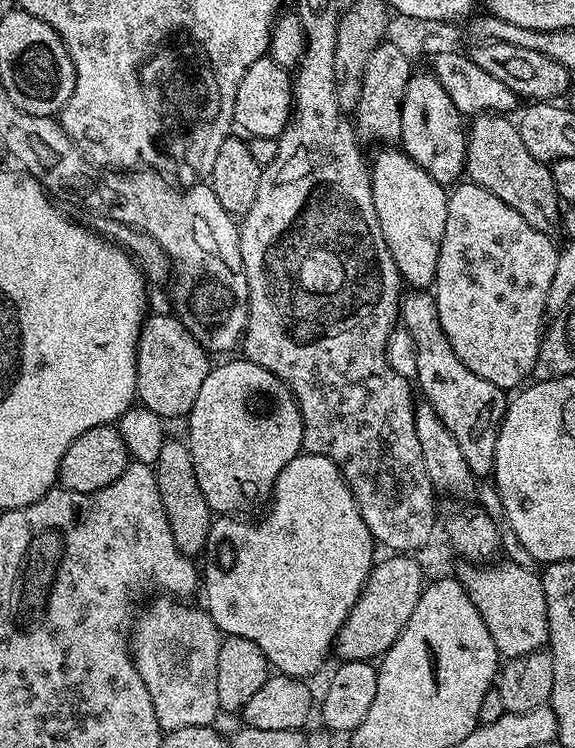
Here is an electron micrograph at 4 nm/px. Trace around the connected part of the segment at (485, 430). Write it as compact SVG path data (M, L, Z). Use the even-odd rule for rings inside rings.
M405 291L400 301L399 323L414 342L418 358L415 383L424 391L423 399L436 411L438 418L442 418L446 430L458 438L462 458L466 458L472 475L491 477L500 423L508 409L509 397L505 389L494 386L494 382L486 382L486 378L478 378L478 374L454 354L454 346L450 346L450 338L446 338L446 330L442 330L436 297L431 291Z

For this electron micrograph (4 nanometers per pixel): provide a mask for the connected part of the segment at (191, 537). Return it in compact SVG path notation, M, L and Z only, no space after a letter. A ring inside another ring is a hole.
M165 439L154 467L158 494L162 498L162 506L166 510L166 518L174 534L174 542L178 542L178 548L183 556L199 557L208 547L214 513L198 486L198 478L194 474L194 462L187 443L183 439Z

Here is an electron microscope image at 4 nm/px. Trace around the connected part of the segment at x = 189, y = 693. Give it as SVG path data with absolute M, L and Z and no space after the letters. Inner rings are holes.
M172 598L156 600L144 613L137 615L130 632L130 647L136 669L150 690L154 712L158 714L161 729L171 730L186 726L212 726L222 709L218 702L218 650L222 633L203 607L191 608L191 603L177 602Z

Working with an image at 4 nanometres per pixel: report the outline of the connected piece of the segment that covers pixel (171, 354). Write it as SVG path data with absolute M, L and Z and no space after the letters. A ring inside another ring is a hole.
M149 315L136 347L136 400L159 416L187 417L194 406L194 398L198 398L198 390L202 390L202 382L206 382L208 360L209 353L196 341L194 334L182 326L176 315Z

